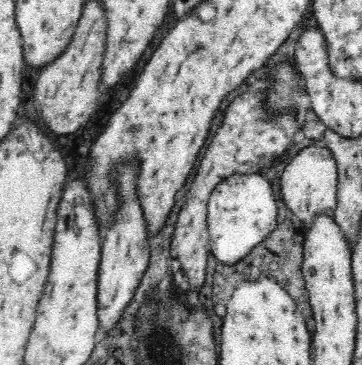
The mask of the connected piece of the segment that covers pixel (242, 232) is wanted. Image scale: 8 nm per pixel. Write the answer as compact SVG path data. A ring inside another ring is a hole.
M262 173L233 175L222 180L208 200L209 250L219 263L234 265L273 232L277 223L277 202Z

